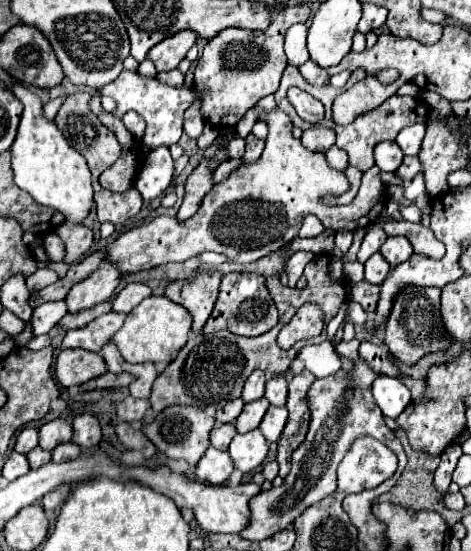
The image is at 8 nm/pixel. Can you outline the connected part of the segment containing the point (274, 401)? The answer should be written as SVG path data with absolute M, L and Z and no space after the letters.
M272 376L266 382L266 398L272 406L284 406L286 404L286 396L288 396L288 382L286 376Z

